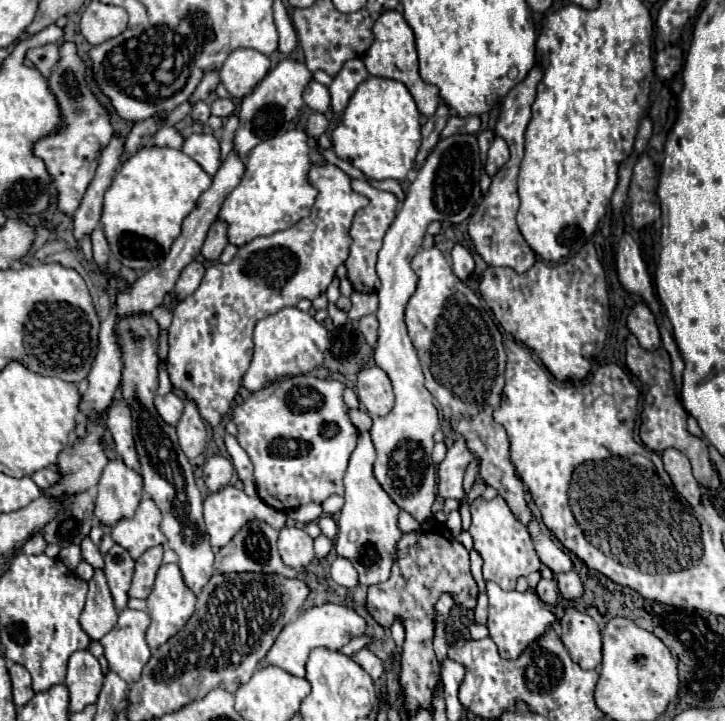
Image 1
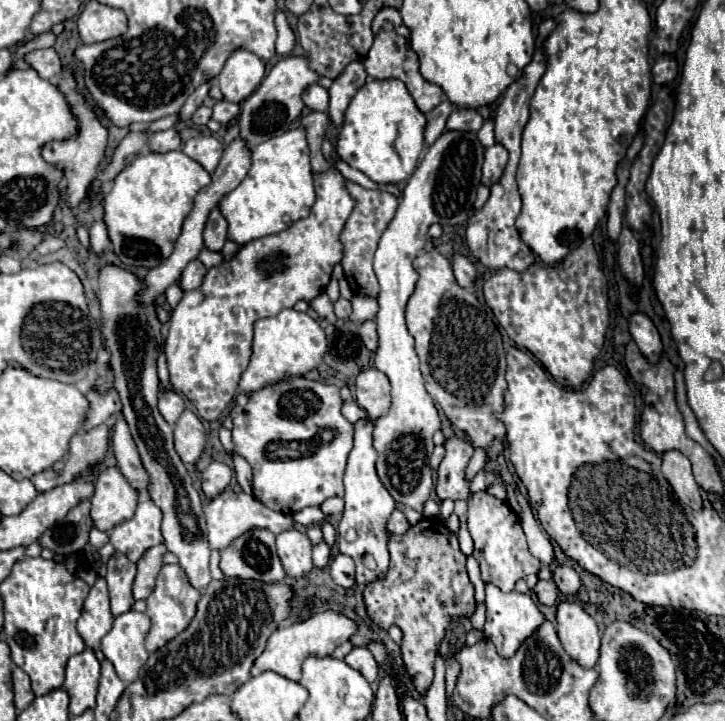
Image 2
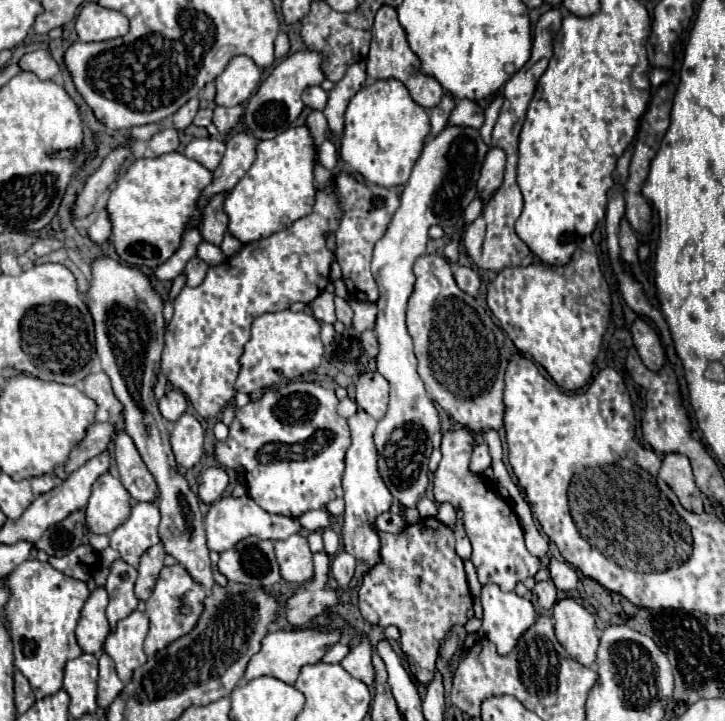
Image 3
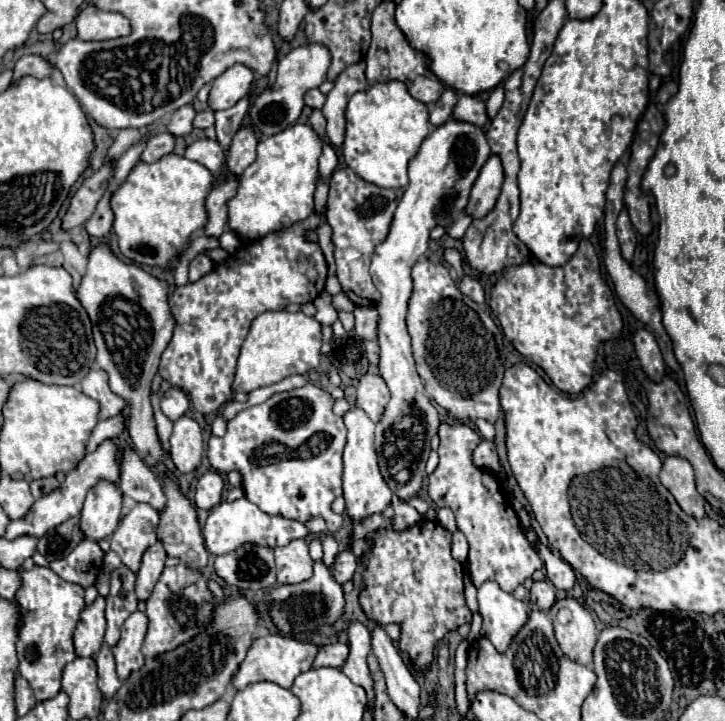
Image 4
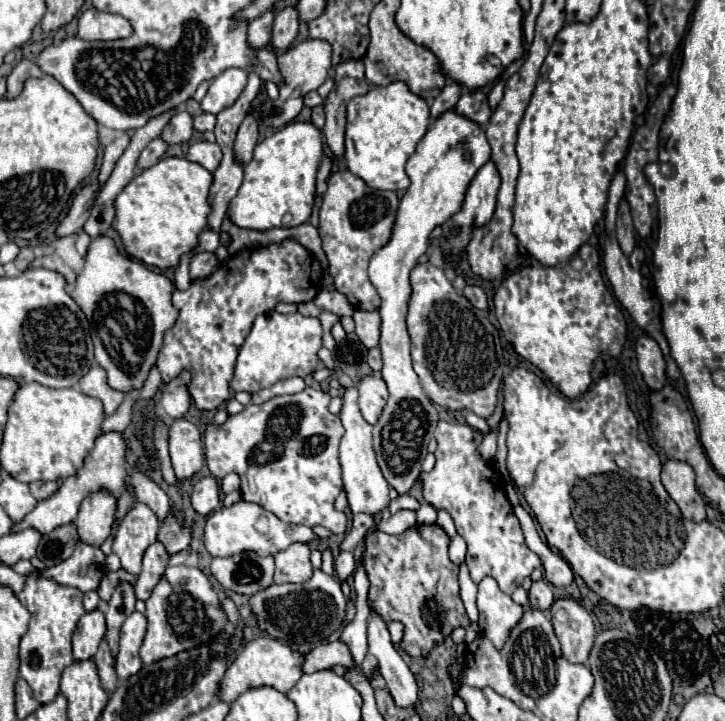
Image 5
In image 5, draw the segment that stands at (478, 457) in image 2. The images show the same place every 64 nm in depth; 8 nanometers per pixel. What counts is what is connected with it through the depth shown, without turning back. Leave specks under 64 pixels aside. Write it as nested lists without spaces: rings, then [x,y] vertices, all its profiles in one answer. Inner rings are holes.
[[[490,430],[486,436],[484,436],[484,442],[480,444],[480,454],[486,458],[486,460],[490,460],[490,462],[494,462],[494,456],[496,456],[496,430]]]

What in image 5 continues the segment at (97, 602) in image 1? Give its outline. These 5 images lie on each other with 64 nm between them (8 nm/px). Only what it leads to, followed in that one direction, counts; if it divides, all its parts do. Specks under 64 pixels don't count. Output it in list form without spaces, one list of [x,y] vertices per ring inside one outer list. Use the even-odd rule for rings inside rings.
[[[100,610],[84,614],[76,626],[74,636],[72,636],[74,660],[94,658],[104,632],[106,632],[106,618]]]

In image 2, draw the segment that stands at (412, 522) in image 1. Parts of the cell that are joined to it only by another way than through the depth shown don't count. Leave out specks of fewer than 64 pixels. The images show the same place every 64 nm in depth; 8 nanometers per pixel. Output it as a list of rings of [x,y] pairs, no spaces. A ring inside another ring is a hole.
[[[394,510],[392,516],[388,518],[388,530],[390,530],[392,534],[404,534],[408,528],[410,528],[410,524],[408,524],[406,516],[404,516],[402,512]]]

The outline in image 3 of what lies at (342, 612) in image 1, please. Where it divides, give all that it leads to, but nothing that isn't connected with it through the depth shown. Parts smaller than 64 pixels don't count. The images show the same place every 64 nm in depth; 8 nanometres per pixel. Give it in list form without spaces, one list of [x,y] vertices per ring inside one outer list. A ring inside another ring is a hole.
[[[278,630],[268,636],[264,636],[260,652],[252,656],[244,670],[244,682],[260,678],[260,676],[272,676],[286,684],[294,684],[302,666],[316,664],[324,656],[324,652],[340,640],[340,632],[322,632],[322,630]]]

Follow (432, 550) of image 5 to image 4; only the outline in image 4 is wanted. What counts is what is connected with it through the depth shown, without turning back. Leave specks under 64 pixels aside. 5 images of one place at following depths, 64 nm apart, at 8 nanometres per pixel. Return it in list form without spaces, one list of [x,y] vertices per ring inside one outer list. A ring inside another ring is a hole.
[[[420,520],[402,532],[386,528],[376,530],[372,548],[366,556],[368,560],[362,576],[366,588],[360,592],[360,606],[374,622],[402,626],[398,646],[410,658],[416,658],[416,668],[430,668],[434,644],[458,626],[472,622],[472,614],[464,600],[464,568],[452,558],[450,542],[452,534],[438,522]]]

